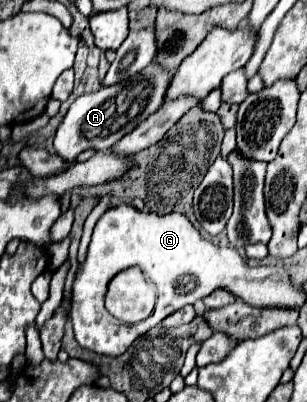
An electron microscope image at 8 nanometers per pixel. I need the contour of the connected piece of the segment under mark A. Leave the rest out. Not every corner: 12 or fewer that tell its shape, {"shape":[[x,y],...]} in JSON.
{"shape":[[150,64],[76,98],[54,136],[74,162],[110,150],[160,108],[170,72]]}

